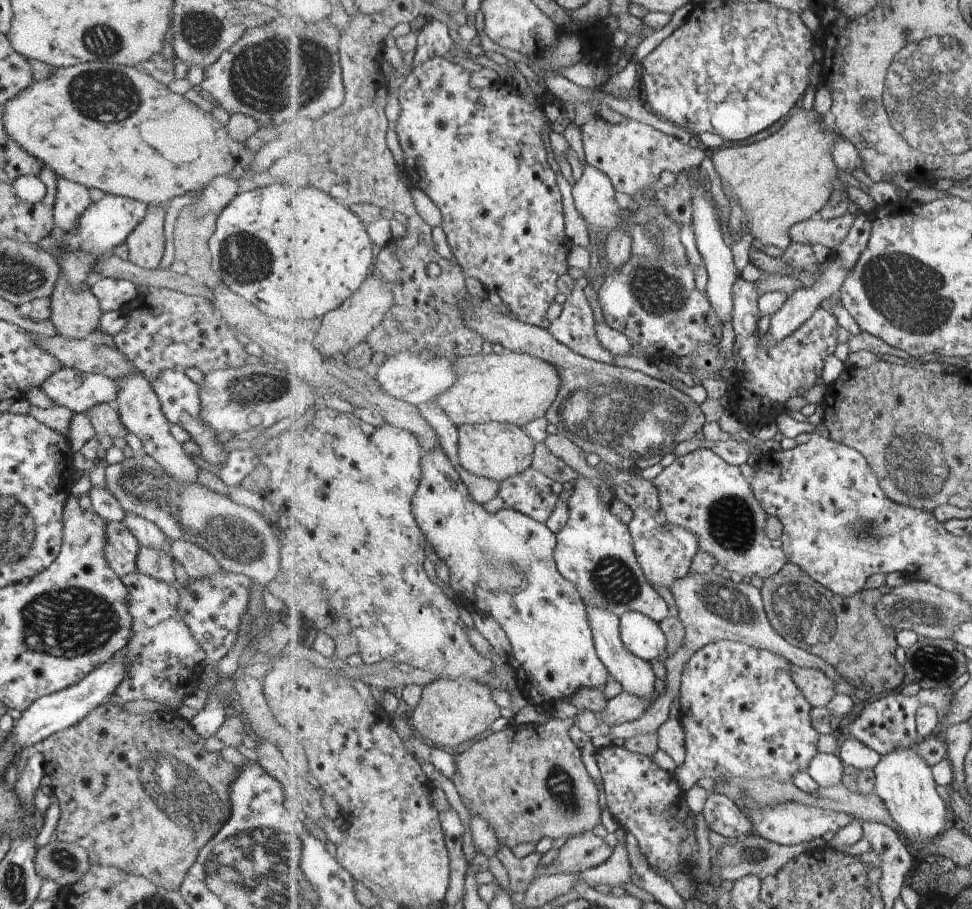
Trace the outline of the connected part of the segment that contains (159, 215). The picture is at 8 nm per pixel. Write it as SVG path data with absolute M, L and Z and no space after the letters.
M147 205L141 222L133 227L123 244L128 250L128 260L135 266L157 268L163 256L162 224L165 208L162 205Z

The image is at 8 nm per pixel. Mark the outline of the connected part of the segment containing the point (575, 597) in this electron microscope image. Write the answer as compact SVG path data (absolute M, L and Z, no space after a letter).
M441 445L422 454L420 484L417 487L416 496L413 497L412 500L412 511L417 524L419 524L423 534L426 536L428 544L433 546L434 551L441 560L442 566L447 570L446 576L449 586L461 596L464 604L470 609L484 611L491 615L494 619L497 619L497 622L500 622L503 630L507 633L513 646L511 666L516 669L516 675L520 676L521 686L525 686L525 694L529 694L529 699L533 701L533 698L543 698L545 706L548 707L553 702L557 702L557 700L569 702L581 691L603 692L607 680L611 680L613 676L608 666L602 661L600 654L597 652L594 632L592 631L592 626L588 619L588 609L584 598L577 590L577 587L561 574L557 566L555 556L558 538L550 528L545 526L545 523L536 521L529 515L507 506L499 509L496 513L487 512L485 506L478 503L476 499L472 497L472 493L467 484L465 484L464 478Z

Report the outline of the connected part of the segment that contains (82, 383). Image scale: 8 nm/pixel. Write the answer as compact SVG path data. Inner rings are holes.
M62 366L43 381L42 389L55 405L68 408L74 414L87 412L101 403L113 404L118 382L103 375Z

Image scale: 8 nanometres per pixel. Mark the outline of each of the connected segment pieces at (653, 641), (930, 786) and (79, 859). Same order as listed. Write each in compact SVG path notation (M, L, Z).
M625 613L620 620L620 629L627 648L645 660L662 659L668 650L668 638L660 622L645 613Z
M917 744L893 748L882 755L873 771L876 793L885 801L903 836L911 844L919 841L923 846L927 841L939 836L955 820L949 818L944 790L936 781L932 766L919 754Z
M49 840L34 852L33 870L39 878L49 878L63 890L76 883L88 869L85 849L65 841Z

